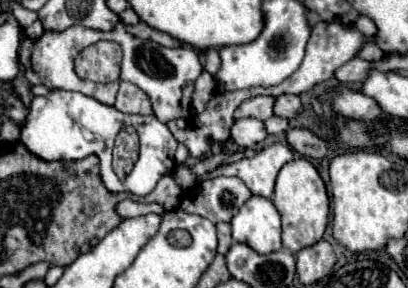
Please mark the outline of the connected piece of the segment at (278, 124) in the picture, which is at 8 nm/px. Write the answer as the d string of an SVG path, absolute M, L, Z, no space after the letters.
M270 117L268 121L266 121L266 129L268 129L268 133L272 133L272 135L276 135L276 133L282 133L282 131L286 131L288 129L288 121L286 119L280 119L280 117Z

